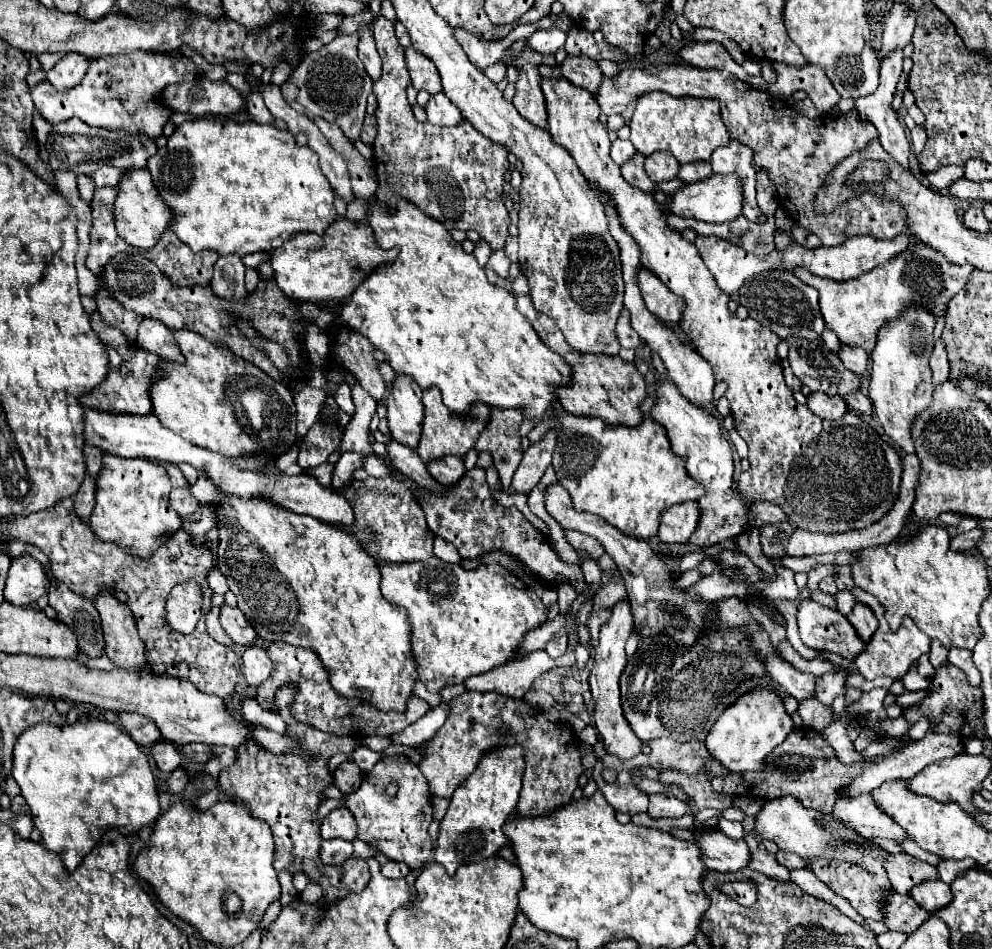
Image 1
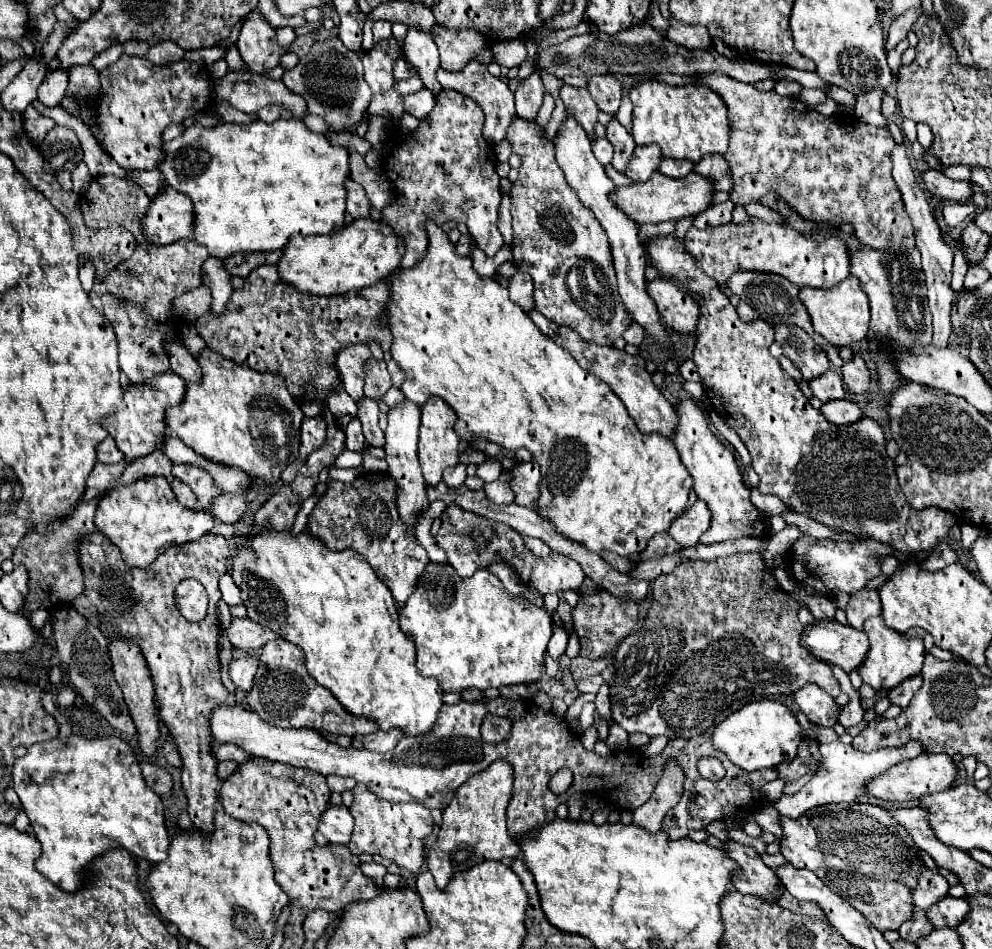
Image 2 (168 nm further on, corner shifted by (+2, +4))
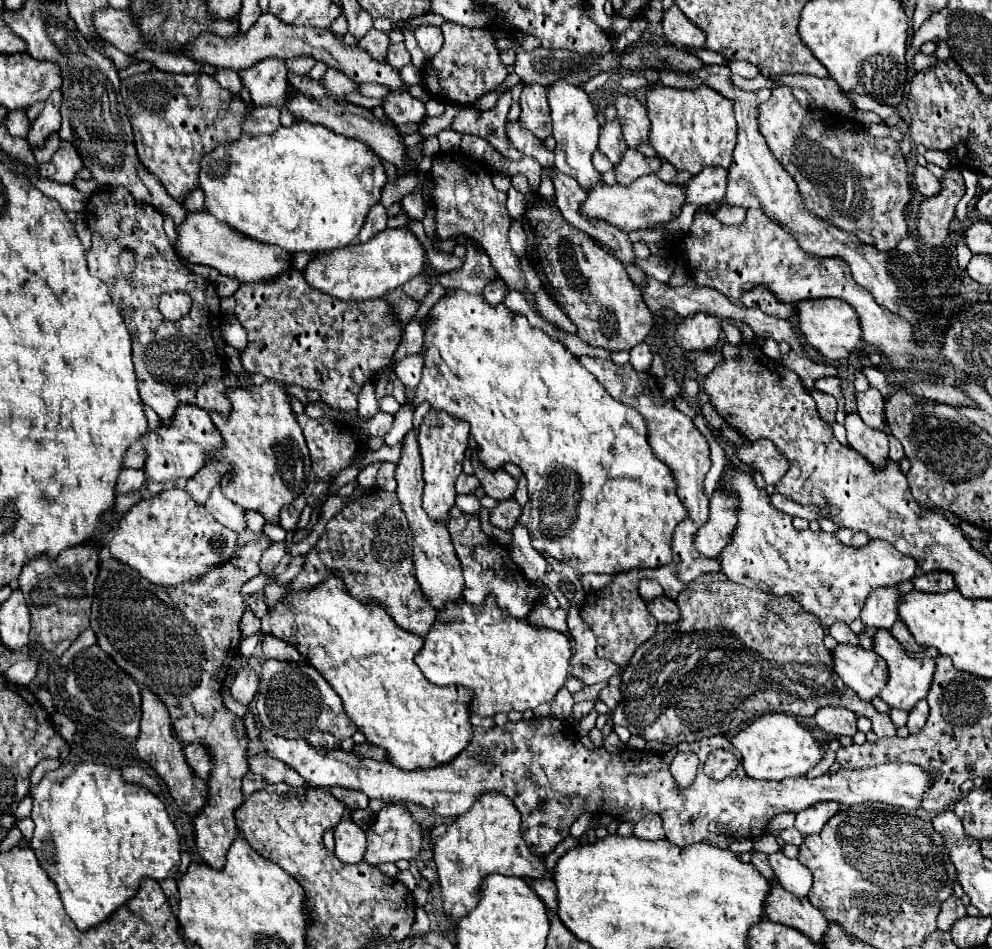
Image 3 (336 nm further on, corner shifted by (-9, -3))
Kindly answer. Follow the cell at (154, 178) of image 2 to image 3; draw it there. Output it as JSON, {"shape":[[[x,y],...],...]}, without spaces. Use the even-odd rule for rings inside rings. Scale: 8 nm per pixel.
{"shape":[[[194,188],[194,190],[184,198],[182,204],[186,206],[188,212],[200,212],[200,210],[204,210],[204,196],[202,196],[202,190]]]}

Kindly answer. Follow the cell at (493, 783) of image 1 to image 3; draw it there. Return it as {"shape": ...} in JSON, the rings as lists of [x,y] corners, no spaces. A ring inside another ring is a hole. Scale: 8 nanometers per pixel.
{"shape":[[[486,792],[472,804],[472,808],[448,826],[448,832],[434,842],[434,862],[440,876],[440,890],[444,910],[458,922],[476,906],[476,892],[482,878],[490,872],[508,876],[536,876],[544,874],[544,860],[534,856],[520,836],[520,812],[512,800],[500,792]]]}

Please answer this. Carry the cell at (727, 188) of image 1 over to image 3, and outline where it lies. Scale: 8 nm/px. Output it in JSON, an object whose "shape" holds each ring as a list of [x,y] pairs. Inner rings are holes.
{"shape":[[[654,174],[654,176],[638,178],[630,186],[598,184],[598,188],[592,188],[588,192],[588,200],[582,204],[580,212],[586,216],[602,218],[610,222],[612,226],[618,226],[624,232],[632,232],[632,230],[646,230],[656,224],[668,224],[670,220],[678,218],[684,202],[686,202],[684,186],[666,184]]]}

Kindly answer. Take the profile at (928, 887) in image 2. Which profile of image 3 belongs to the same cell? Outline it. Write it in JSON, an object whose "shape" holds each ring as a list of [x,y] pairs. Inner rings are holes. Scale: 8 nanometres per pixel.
{"shape":[[[952,894],[952,896],[950,896],[948,900],[944,900],[942,906],[940,906],[940,914],[938,914],[938,918],[936,918],[938,928],[940,928],[940,930],[948,930],[948,928],[950,928],[958,918],[962,918],[962,916],[966,916],[966,908],[964,908],[962,900]]]}

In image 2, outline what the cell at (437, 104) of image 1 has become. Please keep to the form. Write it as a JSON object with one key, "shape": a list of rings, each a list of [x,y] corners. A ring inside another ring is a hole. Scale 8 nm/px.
{"shape":[[[421,89],[419,93],[413,93],[413,95],[405,95],[403,97],[403,103],[405,103],[405,111],[417,119],[425,119],[431,109],[435,107],[435,97],[429,89]]]}

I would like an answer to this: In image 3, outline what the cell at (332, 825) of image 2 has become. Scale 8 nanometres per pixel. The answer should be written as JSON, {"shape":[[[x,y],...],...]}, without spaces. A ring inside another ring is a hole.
{"shape":[[[350,818],[340,820],[340,824],[334,826],[334,840],[336,840],[334,854],[342,862],[356,864],[362,860],[366,850],[366,836],[356,822],[352,822]]]}

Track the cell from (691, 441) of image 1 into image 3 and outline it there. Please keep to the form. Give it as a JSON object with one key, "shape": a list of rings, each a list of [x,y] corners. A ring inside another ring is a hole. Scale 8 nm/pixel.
{"shape":[[[724,468],[720,484],[738,500],[738,524],[730,544],[718,556],[722,572],[744,586],[758,586],[774,594],[792,594],[824,626],[836,620],[850,624],[860,618],[862,604],[872,590],[896,586],[910,580],[916,572],[914,558],[898,552],[888,542],[870,540],[862,548],[850,548],[822,530],[794,530],[792,516],[772,508],[768,494],[754,484],[752,474],[740,468]]]}

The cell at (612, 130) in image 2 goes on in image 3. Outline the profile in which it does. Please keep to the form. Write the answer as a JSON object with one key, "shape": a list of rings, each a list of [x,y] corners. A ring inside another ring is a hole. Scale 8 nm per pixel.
{"shape":[[[618,120],[606,122],[606,124],[602,126],[598,150],[602,150],[602,152],[610,158],[610,162],[612,162],[614,166],[620,164],[622,154],[628,150],[628,146],[626,146],[626,140],[624,140],[624,134],[622,134],[622,128],[620,128],[620,122],[618,122]]]}

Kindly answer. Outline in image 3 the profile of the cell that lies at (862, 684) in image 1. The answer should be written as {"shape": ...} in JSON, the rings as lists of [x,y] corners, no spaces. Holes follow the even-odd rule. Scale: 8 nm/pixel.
{"shape":[[[708,572],[702,574],[698,580],[692,580],[676,598],[676,606],[680,608],[680,620],[672,622],[672,624],[658,624],[656,634],[646,640],[642,646],[636,648],[634,656],[630,658],[630,664],[624,668],[622,672],[622,684],[620,684],[620,692],[622,692],[622,700],[616,706],[616,716],[612,716],[612,722],[616,726],[624,726],[630,730],[632,736],[642,736],[644,740],[660,740],[666,742],[668,738],[678,736],[678,742],[694,742],[700,740],[704,736],[714,736],[714,734],[724,734],[724,736],[732,736],[734,732],[738,732],[742,726],[746,726],[750,720],[756,720],[758,716],[766,714],[766,712],[786,712],[786,714],[794,714],[794,716],[814,716],[816,710],[820,706],[844,706],[850,708],[852,712],[856,712],[856,716],[866,716],[872,720],[872,730],[876,732],[878,738],[882,736],[894,736],[896,728],[890,720],[888,714],[880,714],[874,710],[874,706],[866,700],[862,700],[856,692],[852,692],[842,680],[840,676],[832,670],[832,654],[830,650],[824,646],[824,630],[820,620],[806,612],[792,594],[784,594],[784,596],[776,596],[772,592],[764,592],[760,588],[748,588],[742,584],[736,584],[732,580],[728,580],[726,576],[722,576],[722,572]]]}

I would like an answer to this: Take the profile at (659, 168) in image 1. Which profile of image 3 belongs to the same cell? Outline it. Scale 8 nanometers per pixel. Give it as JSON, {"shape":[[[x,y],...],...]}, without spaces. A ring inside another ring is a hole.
{"shape":[[[630,148],[628,152],[624,152],[620,164],[616,166],[616,180],[622,186],[630,186],[638,176],[656,174],[660,166],[662,166],[662,158],[658,158],[658,156],[648,158]]]}

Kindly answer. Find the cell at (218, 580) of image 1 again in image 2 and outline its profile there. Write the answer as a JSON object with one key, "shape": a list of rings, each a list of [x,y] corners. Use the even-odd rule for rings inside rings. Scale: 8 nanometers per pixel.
{"shape":[[[225,573],[225,575],[219,579],[219,589],[221,589],[223,601],[225,601],[227,605],[241,605],[241,591],[239,591],[239,587],[233,583],[233,577],[231,577],[231,575]]]}

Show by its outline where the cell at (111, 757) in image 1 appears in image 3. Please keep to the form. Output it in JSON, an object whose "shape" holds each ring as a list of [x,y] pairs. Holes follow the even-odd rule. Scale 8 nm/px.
{"shape":[[[82,762],[82,764],[76,764],[76,766],[74,764],[66,764],[66,766],[60,766],[58,770],[54,770],[54,772],[48,772],[38,784],[34,784],[30,788],[30,796],[32,796],[32,802],[34,802],[34,806],[32,806],[32,820],[36,824],[34,838],[32,838],[30,846],[34,848],[34,852],[36,852],[38,860],[40,860],[40,866],[56,882],[60,898],[62,898],[64,908],[66,908],[66,914],[74,920],[74,924],[80,930],[86,930],[86,928],[92,928],[92,926],[100,924],[102,920],[106,920],[106,916],[110,916],[114,910],[118,910],[122,902],[126,902],[130,896],[136,894],[140,878],[164,880],[164,878],[176,878],[178,876],[178,866],[180,866],[180,836],[178,836],[178,832],[176,832],[176,828],[174,828],[168,812],[166,812],[164,802],[156,794],[152,794],[148,788],[124,780],[120,768],[106,766],[106,764],[94,764],[94,762]]]}

